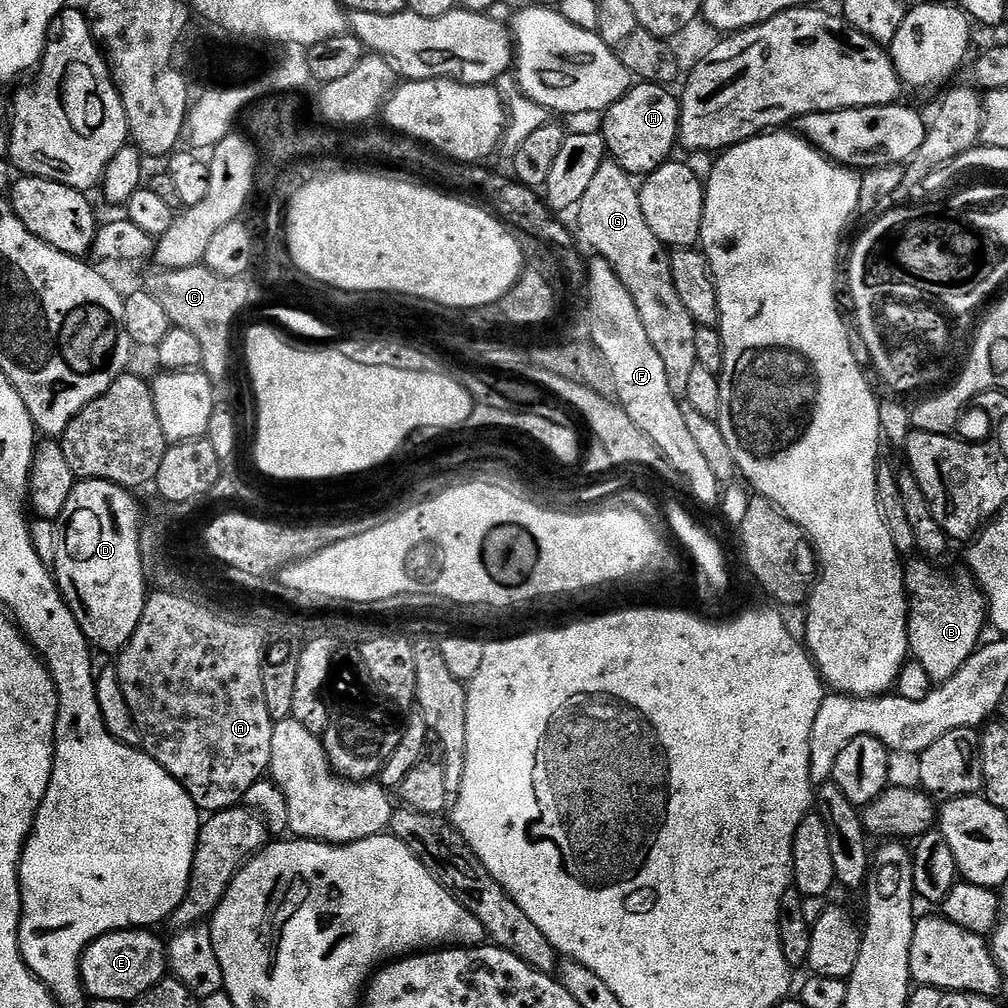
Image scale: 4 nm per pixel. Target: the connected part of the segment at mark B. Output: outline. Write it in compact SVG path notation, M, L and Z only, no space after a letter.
M916 558L916 561L912 565L907 565L904 568L904 590L908 594L908 651L911 659L917 660L920 665L926 669L926 674L930 674L933 685L939 686L945 684L950 678L954 678L954 674L958 674L962 670L962 666L977 648L981 647L982 639L980 635L984 632L984 624L989 623L988 619L988 601L984 599L984 593L980 591L979 584L976 583L975 579L971 575L963 574L964 576L951 576L948 572L943 572L940 566L937 566L933 561L927 558Z

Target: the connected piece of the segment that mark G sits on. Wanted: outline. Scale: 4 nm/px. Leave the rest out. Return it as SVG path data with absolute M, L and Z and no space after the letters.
M604 159L602 166L598 166L598 175L586 189L578 215L579 239L581 236L596 251L595 255L599 259L610 262L618 278L622 278L626 290L630 290L630 296L634 298L638 314L642 317L642 326L646 326L646 334L649 335L654 350L658 350L666 365L666 379L670 381L670 390L674 390L677 398L683 398L686 385L690 383L690 374L697 363L698 353L694 338L698 325L694 318L690 318L690 310L686 310L674 286L669 249L658 242L658 237L651 232L650 225L642 215L637 181L626 170L622 170L616 160Z

